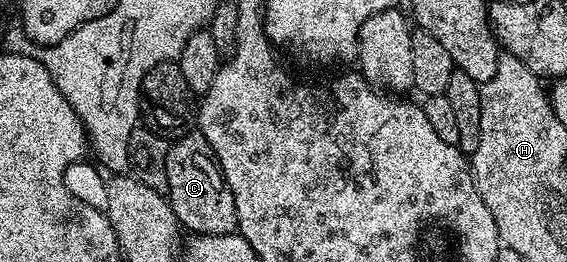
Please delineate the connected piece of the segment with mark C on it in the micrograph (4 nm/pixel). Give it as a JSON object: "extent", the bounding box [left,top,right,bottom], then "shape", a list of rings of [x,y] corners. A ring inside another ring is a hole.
{"extent":[167,130,237,236],"shape":[[[190,130],[178,135],[170,143],[167,154],[167,186],[169,187],[167,193],[169,205],[182,229],[191,228],[192,233],[201,236],[225,236],[236,229],[237,207],[233,192],[227,186],[225,175],[221,172],[221,165],[217,163],[217,157],[213,154],[213,148],[200,131]]]}

